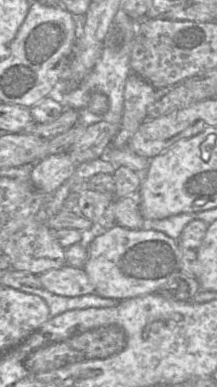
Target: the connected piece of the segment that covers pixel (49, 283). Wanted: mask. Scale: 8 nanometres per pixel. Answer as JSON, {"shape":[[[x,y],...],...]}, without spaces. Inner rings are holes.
{"shape":[[[65,264],[59,269],[51,269],[39,275],[41,287],[47,291],[66,297],[94,294],[94,286],[83,268]]]}

